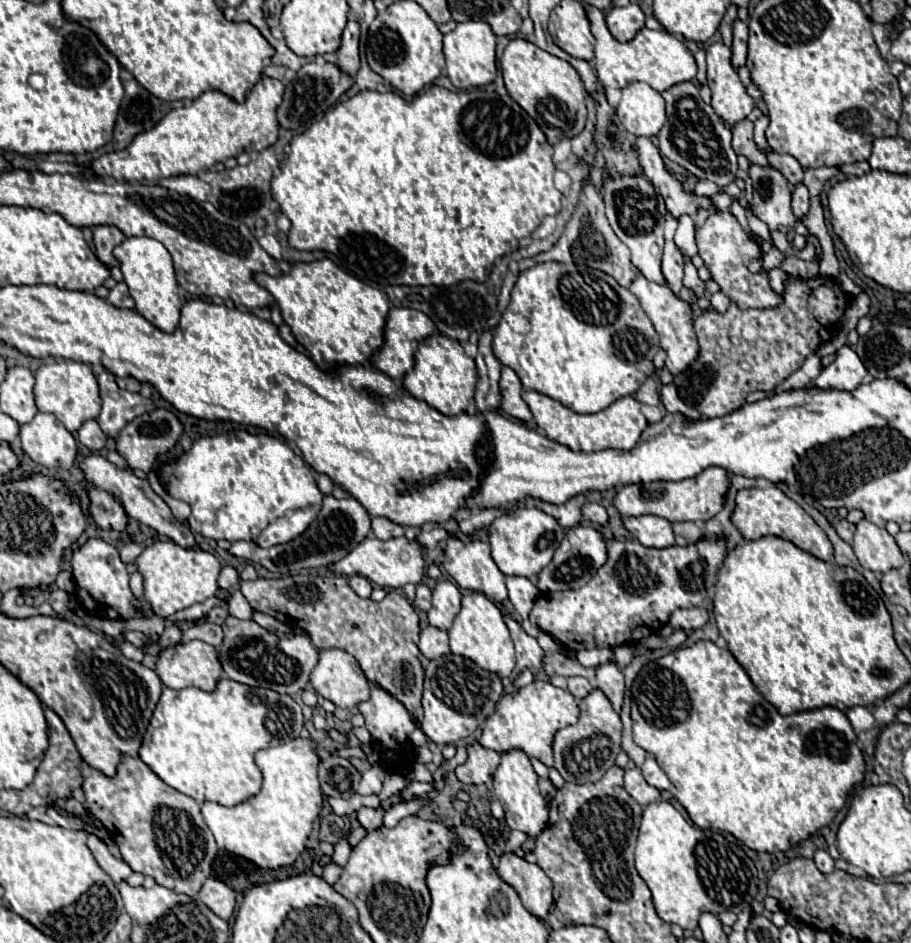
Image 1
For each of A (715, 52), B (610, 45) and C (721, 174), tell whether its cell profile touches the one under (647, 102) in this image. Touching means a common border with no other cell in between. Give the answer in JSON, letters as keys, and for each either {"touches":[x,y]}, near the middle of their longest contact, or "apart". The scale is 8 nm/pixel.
{"A":"apart","B":{"touches":[646,83]},"C":{"touches":[665,113]}}

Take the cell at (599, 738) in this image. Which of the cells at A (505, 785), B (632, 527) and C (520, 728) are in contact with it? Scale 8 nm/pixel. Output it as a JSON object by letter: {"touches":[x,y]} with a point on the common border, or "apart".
{"A":"apart","B":"apart","C":{"touches":[560,729]}}

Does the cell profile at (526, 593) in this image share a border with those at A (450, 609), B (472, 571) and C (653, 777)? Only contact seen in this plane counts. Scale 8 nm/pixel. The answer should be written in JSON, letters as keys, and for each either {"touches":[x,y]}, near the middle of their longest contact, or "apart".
{"A":"apart","B":{"touches":[506,587]},"C":"apart"}

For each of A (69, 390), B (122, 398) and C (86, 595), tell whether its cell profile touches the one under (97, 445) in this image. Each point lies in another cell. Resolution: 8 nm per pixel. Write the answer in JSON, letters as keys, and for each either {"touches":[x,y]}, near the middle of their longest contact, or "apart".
{"A":{"touches":[82,424]},"B":{"touches":[100,428]},"C":"apart"}

